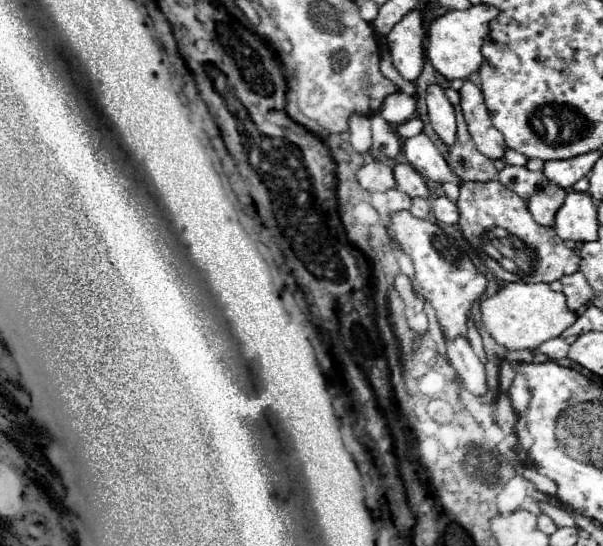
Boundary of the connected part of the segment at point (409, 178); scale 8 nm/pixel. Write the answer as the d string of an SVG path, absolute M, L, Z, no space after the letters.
M395 163L393 165L395 171L395 181L397 181L397 189L407 193L409 197L421 197L421 199L429 199L429 187L423 181L423 177L407 163Z

